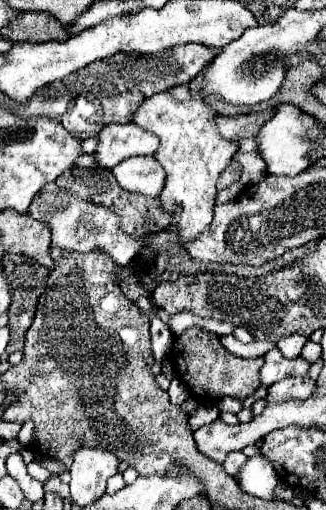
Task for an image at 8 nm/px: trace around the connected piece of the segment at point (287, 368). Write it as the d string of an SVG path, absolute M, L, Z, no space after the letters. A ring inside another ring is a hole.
M272 348L270 352L266 352L264 360L266 362L264 362L262 372L260 372L260 382L264 386L272 386L274 382L280 382L288 376L306 376L306 372L310 368L310 362L304 360L302 356L288 360L280 354L278 348Z

